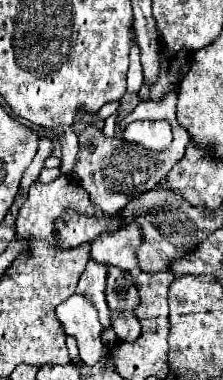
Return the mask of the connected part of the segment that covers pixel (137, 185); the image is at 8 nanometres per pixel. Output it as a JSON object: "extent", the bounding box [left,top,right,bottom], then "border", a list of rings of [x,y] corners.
{"extent":[73,90,189,214],"border":[[[169,90],[159,102],[155,100],[147,100],[147,106],[153,108],[145,108],[145,102],[141,102],[127,118],[123,118],[119,122],[119,130],[123,130],[131,120],[155,120],[157,118],[167,118],[175,130],[175,138],[171,142],[171,146],[163,152],[153,152],[153,150],[145,150],[141,146],[133,146],[127,144],[121,138],[107,138],[101,128],[89,124],[85,130],[79,132],[79,154],[73,166],[73,176],[75,180],[89,192],[91,202],[99,208],[103,208],[103,212],[109,214],[117,214],[125,204],[129,204],[133,198],[137,198],[139,194],[155,188],[159,182],[163,182],[171,170],[171,166],[175,166],[175,162],[179,162],[179,158],[183,158],[187,142],[189,142],[189,134],[185,130],[181,130],[177,126],[175,120],[175,104],[177,104],[177,92]]]}

